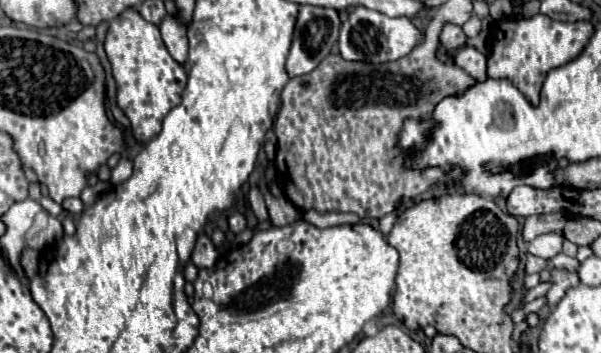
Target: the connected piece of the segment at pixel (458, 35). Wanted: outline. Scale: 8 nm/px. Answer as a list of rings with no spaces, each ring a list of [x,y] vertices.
[[[445,25],[443,31],[441,31],[441,37],[439,37],[441,45],[443,45],[447,51],[453,51],[453,49],[457,49],[457,47],[463,47],[463,45],[465,45],[465,39],[467,39],[467,37],[465,37],[463,29],[457,27],[457,25]]]

